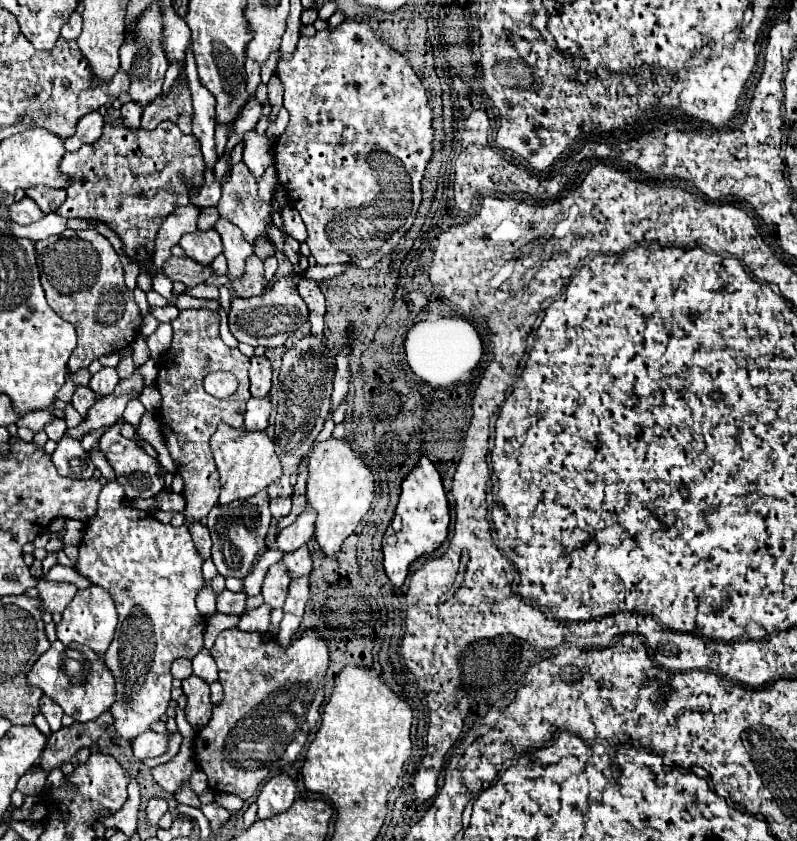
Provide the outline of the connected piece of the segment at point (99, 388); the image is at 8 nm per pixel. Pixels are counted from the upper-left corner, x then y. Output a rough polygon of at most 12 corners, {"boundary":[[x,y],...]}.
{"boundary":[[102,367],[92,375],[90,389],[110,395],[120,381],[114,367]]}

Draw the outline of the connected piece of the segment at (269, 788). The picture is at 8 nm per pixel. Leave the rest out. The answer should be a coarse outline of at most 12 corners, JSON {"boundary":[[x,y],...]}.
{"boundary":[[272,777],[256,797],[258,819],[290,809],[296,785]]}

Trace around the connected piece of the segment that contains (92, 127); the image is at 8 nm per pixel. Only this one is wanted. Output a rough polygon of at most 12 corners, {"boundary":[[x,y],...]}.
{"boundary":[[98,111],[84,115],[76,133],[64,141],[66,151],[100,139],[104,119]]}

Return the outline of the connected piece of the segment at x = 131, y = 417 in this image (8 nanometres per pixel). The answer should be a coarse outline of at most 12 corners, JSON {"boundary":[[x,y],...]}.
{"boundary":[[134,399],[129,401],[122,415],[136,432],[142,415],[143,404]]}

